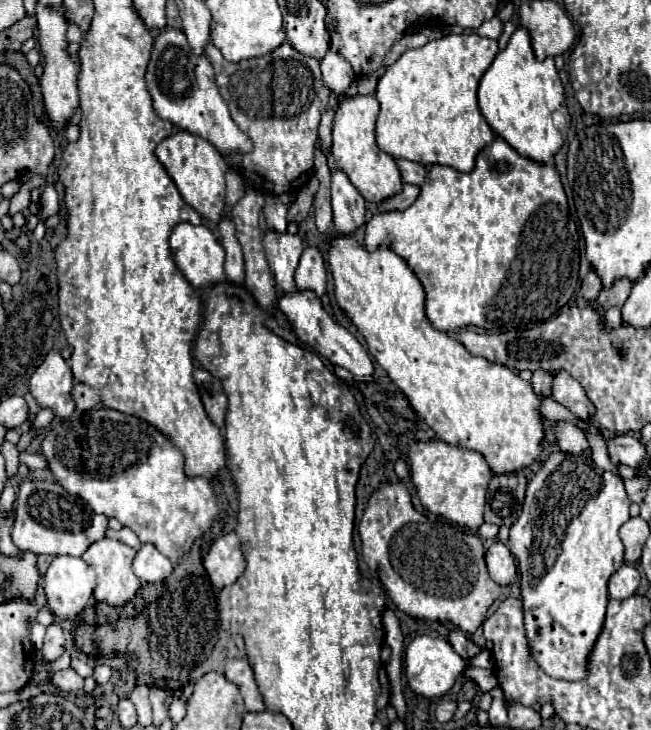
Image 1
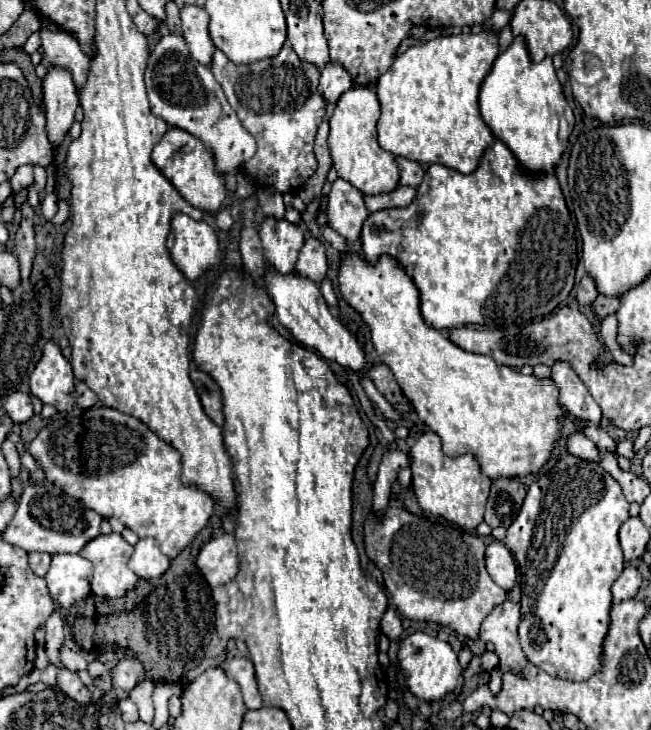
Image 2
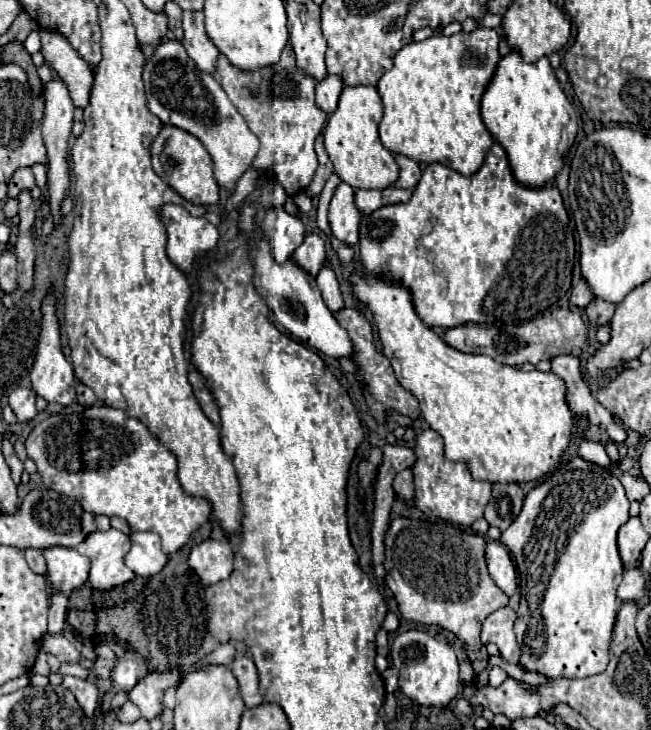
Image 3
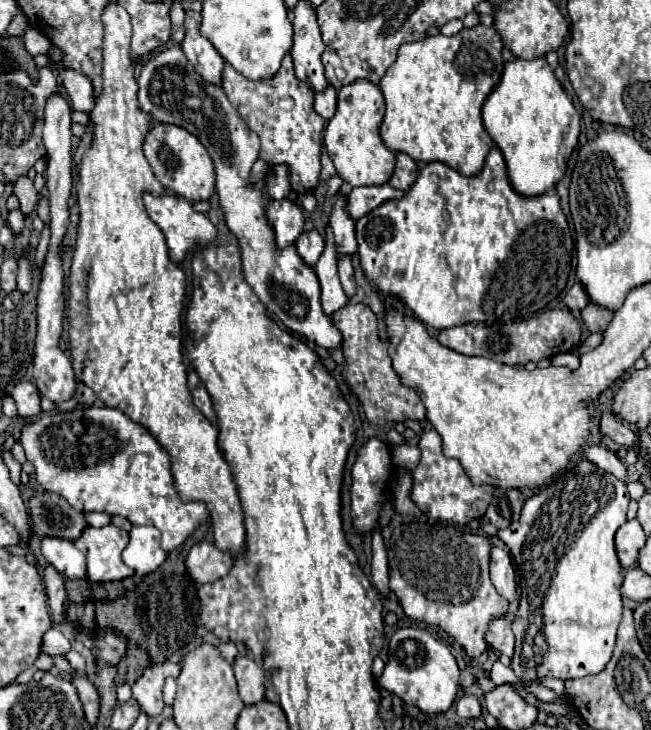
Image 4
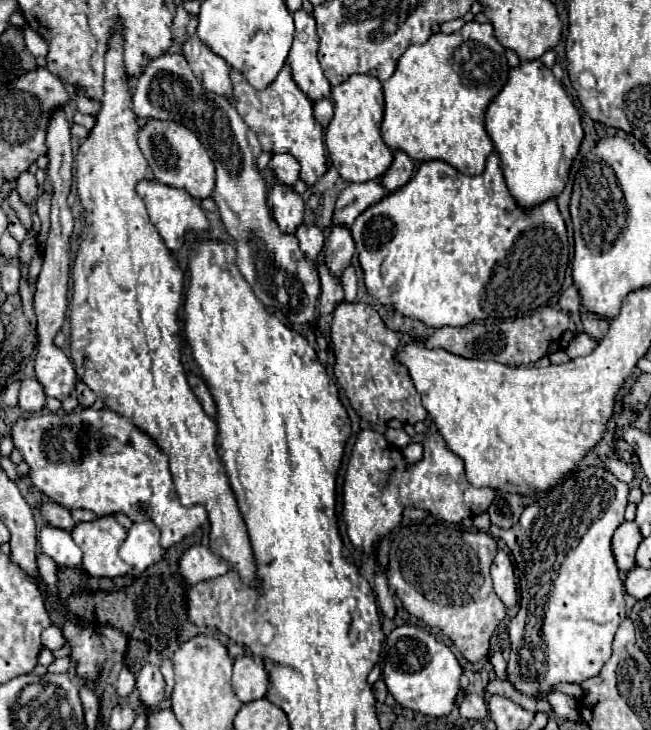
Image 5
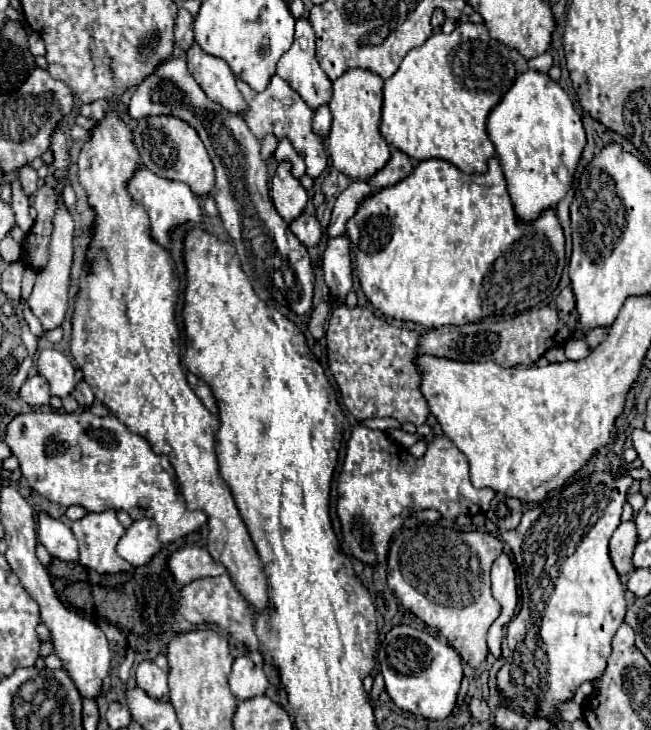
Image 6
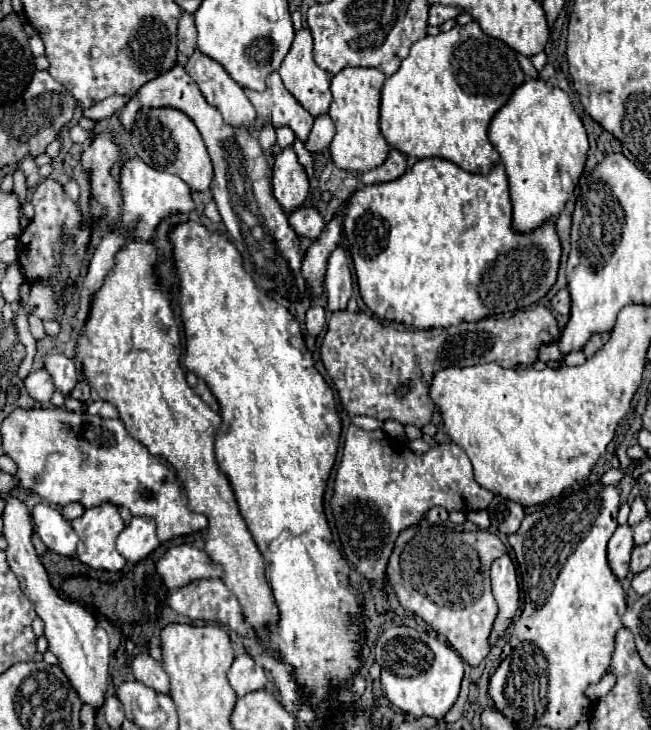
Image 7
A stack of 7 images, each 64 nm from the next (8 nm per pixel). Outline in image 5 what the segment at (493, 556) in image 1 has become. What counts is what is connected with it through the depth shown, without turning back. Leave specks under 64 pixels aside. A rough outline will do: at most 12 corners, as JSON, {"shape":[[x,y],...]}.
{"shape":[[504,550],[492,562],[496,596],[516,606],[514,566]]}

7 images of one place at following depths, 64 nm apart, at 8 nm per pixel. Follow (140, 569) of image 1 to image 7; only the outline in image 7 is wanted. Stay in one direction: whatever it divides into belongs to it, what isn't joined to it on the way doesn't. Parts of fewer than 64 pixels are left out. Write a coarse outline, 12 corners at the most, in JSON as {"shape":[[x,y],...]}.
{"shape":[[134,516],[116,538],[116,550],[140,562],[158,548],[156,522]]}

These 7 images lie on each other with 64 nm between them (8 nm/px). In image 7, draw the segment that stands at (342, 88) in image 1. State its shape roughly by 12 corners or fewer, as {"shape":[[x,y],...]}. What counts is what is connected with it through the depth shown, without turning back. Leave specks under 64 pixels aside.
{"shape":[[328,114],[314,120],[304,142],[312,154],[328,150],[334,124]]}

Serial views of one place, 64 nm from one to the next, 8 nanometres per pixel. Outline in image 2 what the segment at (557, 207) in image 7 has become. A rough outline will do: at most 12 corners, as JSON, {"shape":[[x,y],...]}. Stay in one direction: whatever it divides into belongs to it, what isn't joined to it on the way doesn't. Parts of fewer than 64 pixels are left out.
{"shape":[[496,58],[480,114],[528,172],[552,172],[573,111],[552,58]]}

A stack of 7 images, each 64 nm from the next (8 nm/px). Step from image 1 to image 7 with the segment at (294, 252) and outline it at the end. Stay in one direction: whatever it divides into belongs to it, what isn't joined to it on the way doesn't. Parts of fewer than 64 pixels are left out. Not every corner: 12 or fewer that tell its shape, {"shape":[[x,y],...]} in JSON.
{"shape":[[292,146],[274,162],[274,196],[286,212],[308,196],[310,182]]}

